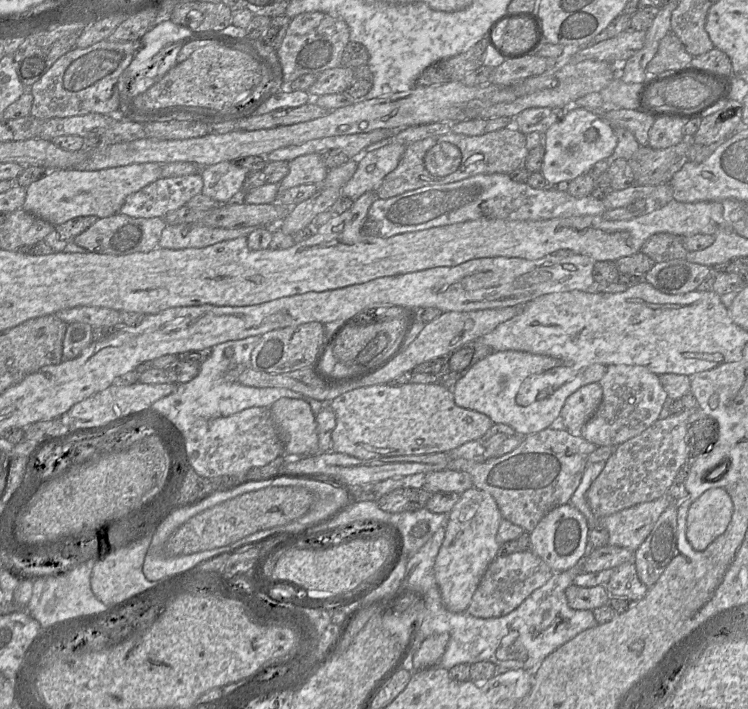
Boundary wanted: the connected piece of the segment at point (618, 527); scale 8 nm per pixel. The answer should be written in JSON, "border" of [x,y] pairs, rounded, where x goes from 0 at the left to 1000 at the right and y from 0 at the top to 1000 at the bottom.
{"border":[[[892,697],[873,707],[801,731],[801,738],[813,748],[813,769],[849,777],[865,759],[876,736],[900,707]]]}

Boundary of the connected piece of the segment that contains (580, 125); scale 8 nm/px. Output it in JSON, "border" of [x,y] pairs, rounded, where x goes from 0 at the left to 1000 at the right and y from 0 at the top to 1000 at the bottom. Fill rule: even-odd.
{"border":[[[762,151],[727,189],[729,217],[723,244],[734,261],[762,257],[799,227],[814,224],[824,207],[820,179],[801,161],[782,152]]]}

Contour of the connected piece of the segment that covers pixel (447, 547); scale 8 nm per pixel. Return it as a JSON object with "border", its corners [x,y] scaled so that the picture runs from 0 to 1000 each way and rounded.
{"border":[[[635,687],[619,694],[600,722],[595,757],[580,795],[591,848],[600,862],[623,863],[652,798],[666,784],[664,752],[671,732],[662,704]]]}

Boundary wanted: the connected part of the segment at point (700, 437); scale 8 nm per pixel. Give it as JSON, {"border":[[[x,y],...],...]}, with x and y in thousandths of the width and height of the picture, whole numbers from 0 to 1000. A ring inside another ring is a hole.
{"border":[[[936,575],[924,577],[934,584],[933,592],[918,597],[917,625],[921,645],[930,646],[955,630],[960,618],[960,597],[951,587],[943,584]]]}

